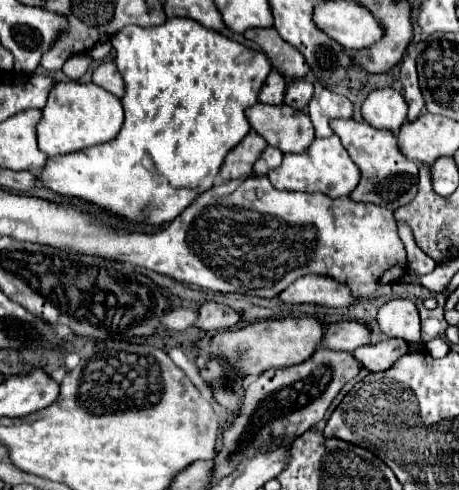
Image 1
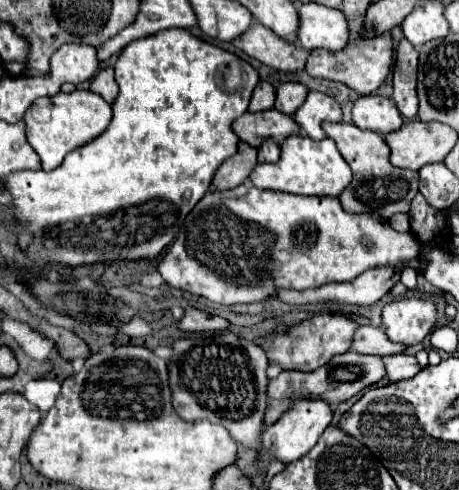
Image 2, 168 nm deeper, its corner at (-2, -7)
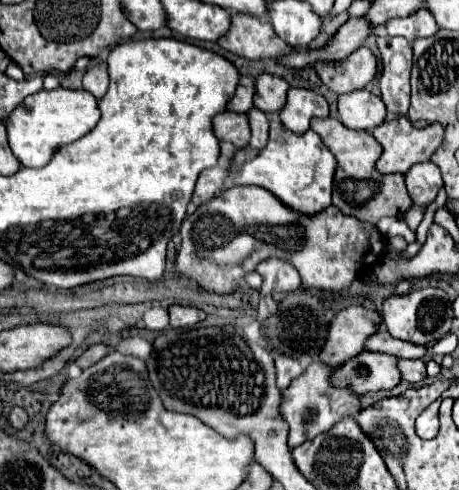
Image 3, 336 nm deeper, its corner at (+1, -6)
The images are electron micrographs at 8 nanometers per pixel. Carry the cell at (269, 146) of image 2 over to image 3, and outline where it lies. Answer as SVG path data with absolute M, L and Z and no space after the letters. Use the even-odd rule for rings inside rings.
M257 108L249 110L249 112L247 112L247 118L249 118L249 126L251 126L251 142L249 142L249 144L251 144L255 150L263 150L265 144L267 144L269 120L267 120L267 116L265 116L261 110L257 110Z

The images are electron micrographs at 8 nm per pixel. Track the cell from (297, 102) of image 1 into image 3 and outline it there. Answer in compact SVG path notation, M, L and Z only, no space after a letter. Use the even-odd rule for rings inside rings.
M261 74L255 80L253 104L255 104L255 108L259 108L263 112L279 112L285 106L287 90L289 90L289 84L283 78L277 78L271 74Z

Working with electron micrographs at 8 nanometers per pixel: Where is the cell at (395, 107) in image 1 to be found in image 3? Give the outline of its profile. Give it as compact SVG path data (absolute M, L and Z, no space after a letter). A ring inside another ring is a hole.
M357 90L339 96L337 108L339 120L353 130L373 130L385 120L387 114L381 98L367 90Z

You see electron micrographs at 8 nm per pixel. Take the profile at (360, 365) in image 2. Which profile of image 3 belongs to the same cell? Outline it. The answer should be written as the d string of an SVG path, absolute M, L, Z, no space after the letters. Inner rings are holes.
M363 352L333 372L333 384L351 388L357 394L365 394L369 390L391 390L401 382L401 374L397 370L397 358L381 352Z

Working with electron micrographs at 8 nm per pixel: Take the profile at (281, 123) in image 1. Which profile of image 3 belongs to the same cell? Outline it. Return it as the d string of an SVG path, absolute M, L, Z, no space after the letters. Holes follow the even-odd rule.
M221 112L219 116L213 118L213 132L217 140L227 140L235 144L237 148L243 148L249 144L251 128L247 122L245 114L235 114L235 112Z

